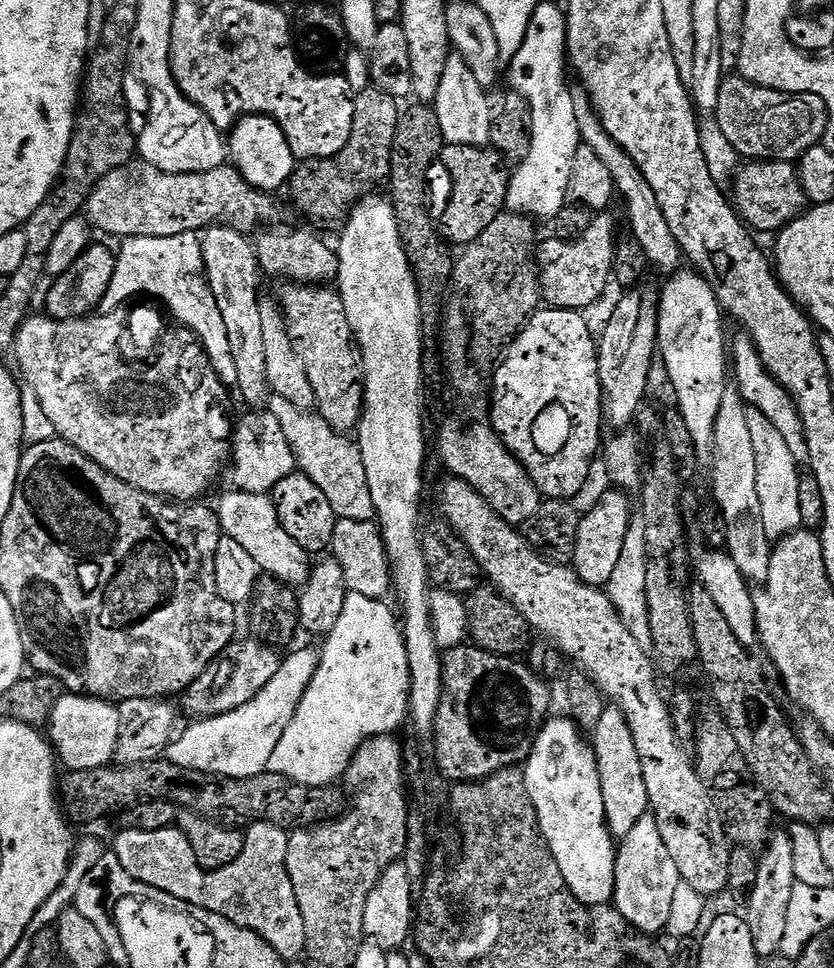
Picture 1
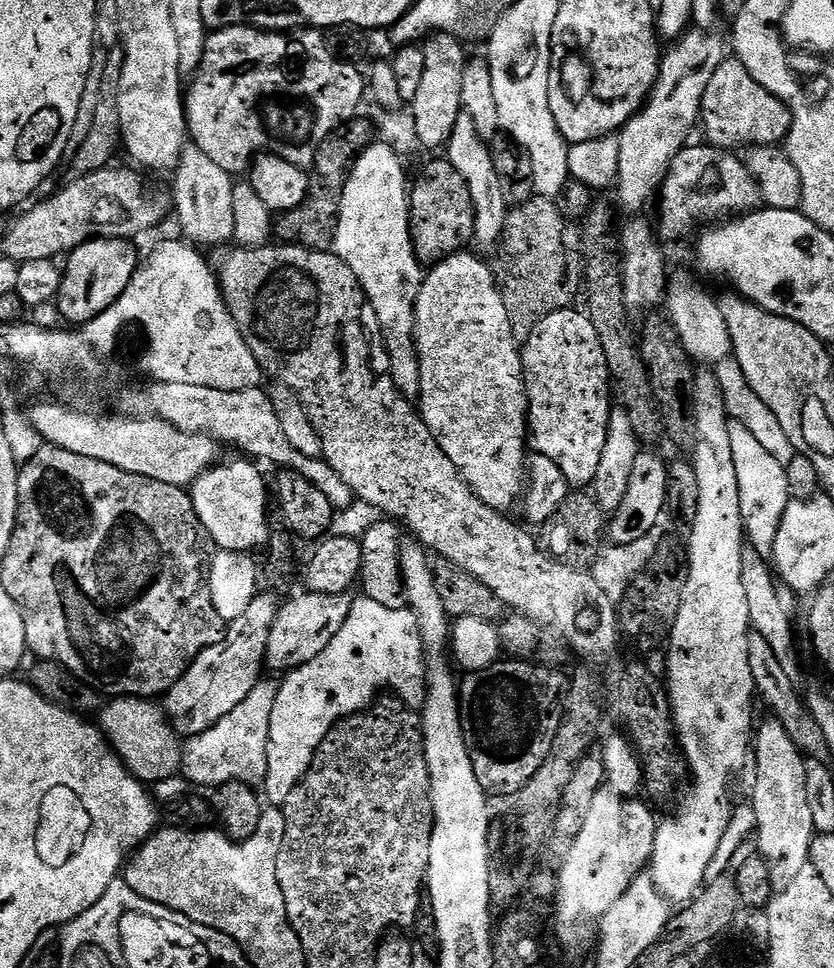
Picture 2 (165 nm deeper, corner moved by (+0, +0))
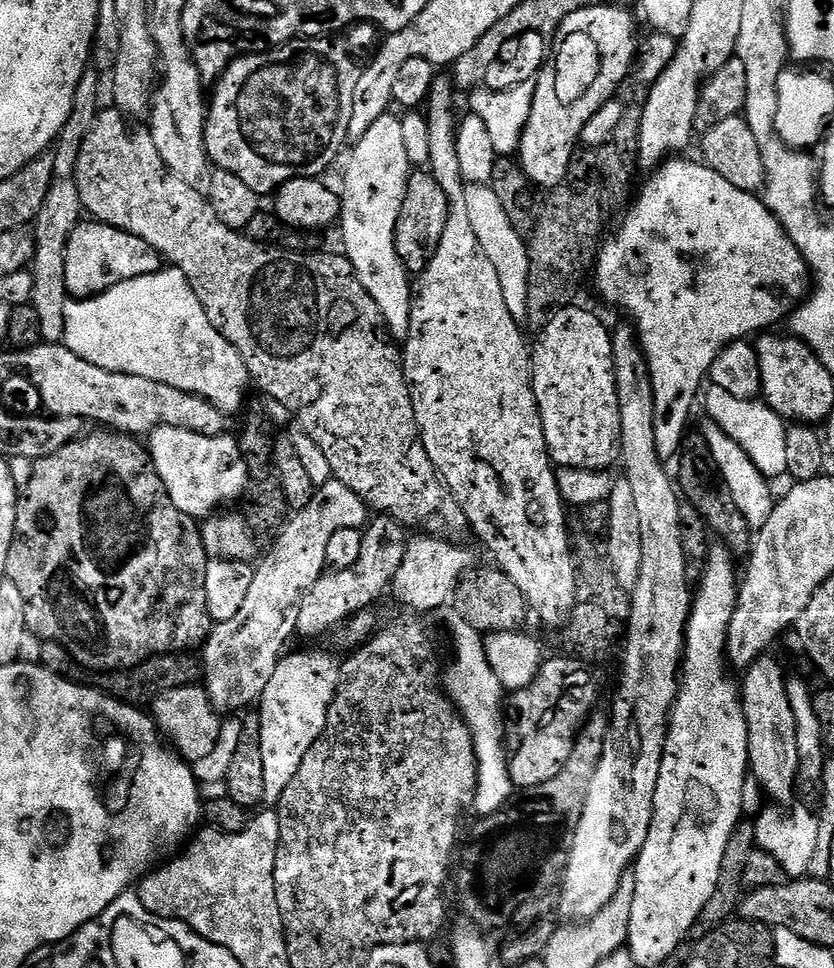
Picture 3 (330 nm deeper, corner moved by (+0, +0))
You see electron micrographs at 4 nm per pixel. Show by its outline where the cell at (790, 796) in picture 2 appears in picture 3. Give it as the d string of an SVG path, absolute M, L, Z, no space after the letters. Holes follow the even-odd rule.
M761 658L743 673L742 699L748 727L748 762L751 775L764 787L769 801L780 806L793 803L792 791L798 785L799 760L794 713L786 694L786 673L776 660Z

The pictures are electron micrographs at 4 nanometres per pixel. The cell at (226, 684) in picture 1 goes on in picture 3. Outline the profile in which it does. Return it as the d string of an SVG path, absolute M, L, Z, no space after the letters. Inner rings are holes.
M380 514L375 519L363 529L362 554L358 554L358 562L346 570L325 571L302 598L296 627L301 637L331 633L349 617L369 611L373 607L371 604L382 599L384 592L386 596L391 589L392 578L402 564L402 554L406 552L406 529L391 516Z

